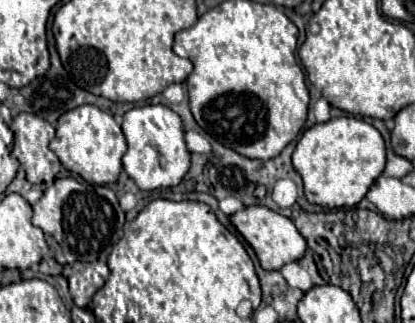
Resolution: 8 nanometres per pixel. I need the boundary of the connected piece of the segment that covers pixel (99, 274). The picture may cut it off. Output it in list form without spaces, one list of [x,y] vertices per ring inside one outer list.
[[[78,261],[71,265],[71,271],[73,273],[69,275],[69,291],[73,295],[73,301],[77,307],[89,307],[93,295],[109,277],[109,268],[99,261]]]

